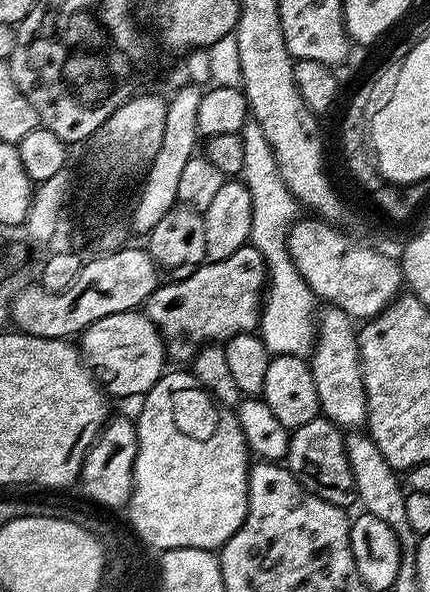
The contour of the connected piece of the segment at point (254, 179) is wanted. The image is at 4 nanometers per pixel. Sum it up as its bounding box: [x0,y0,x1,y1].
[239,142,314,356]

